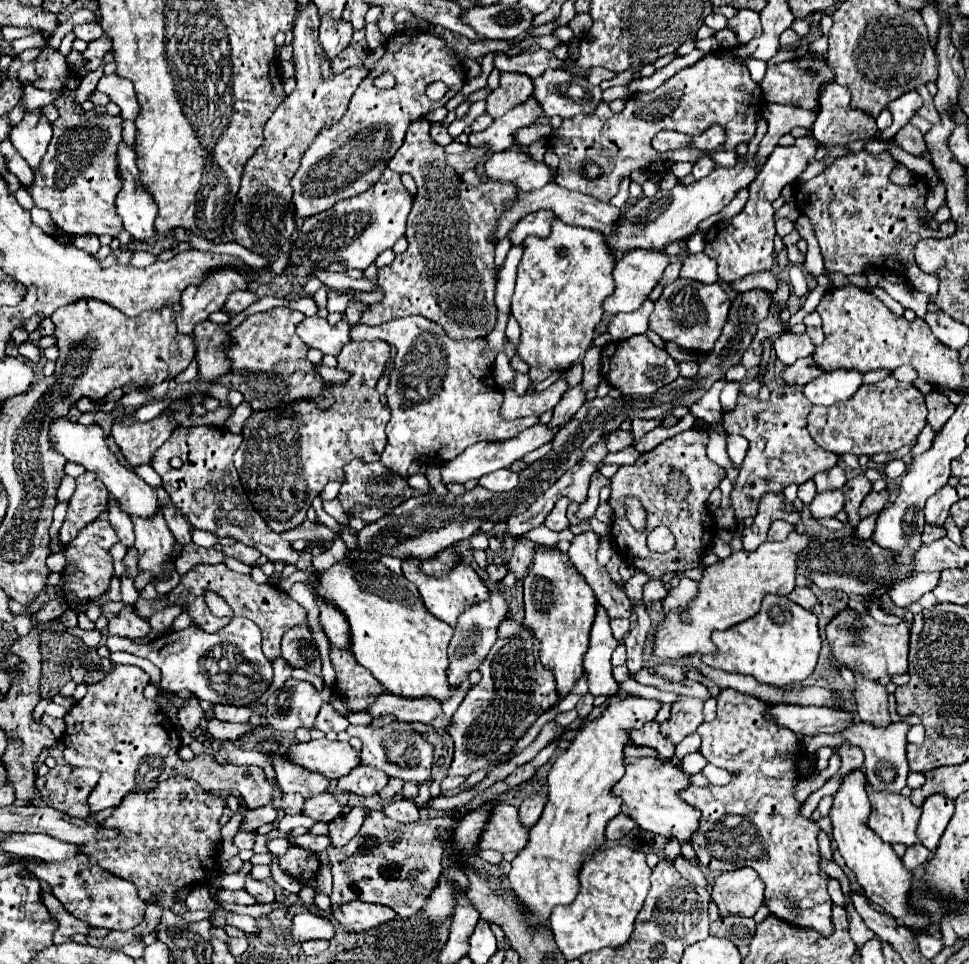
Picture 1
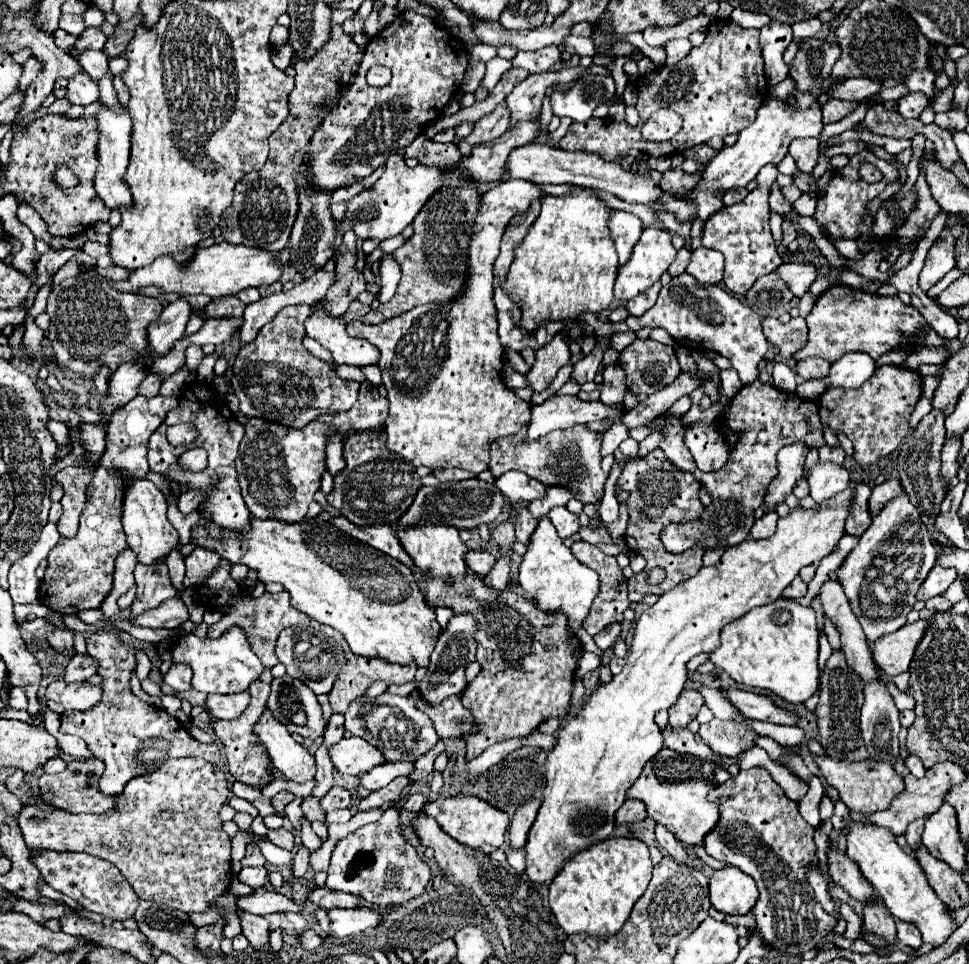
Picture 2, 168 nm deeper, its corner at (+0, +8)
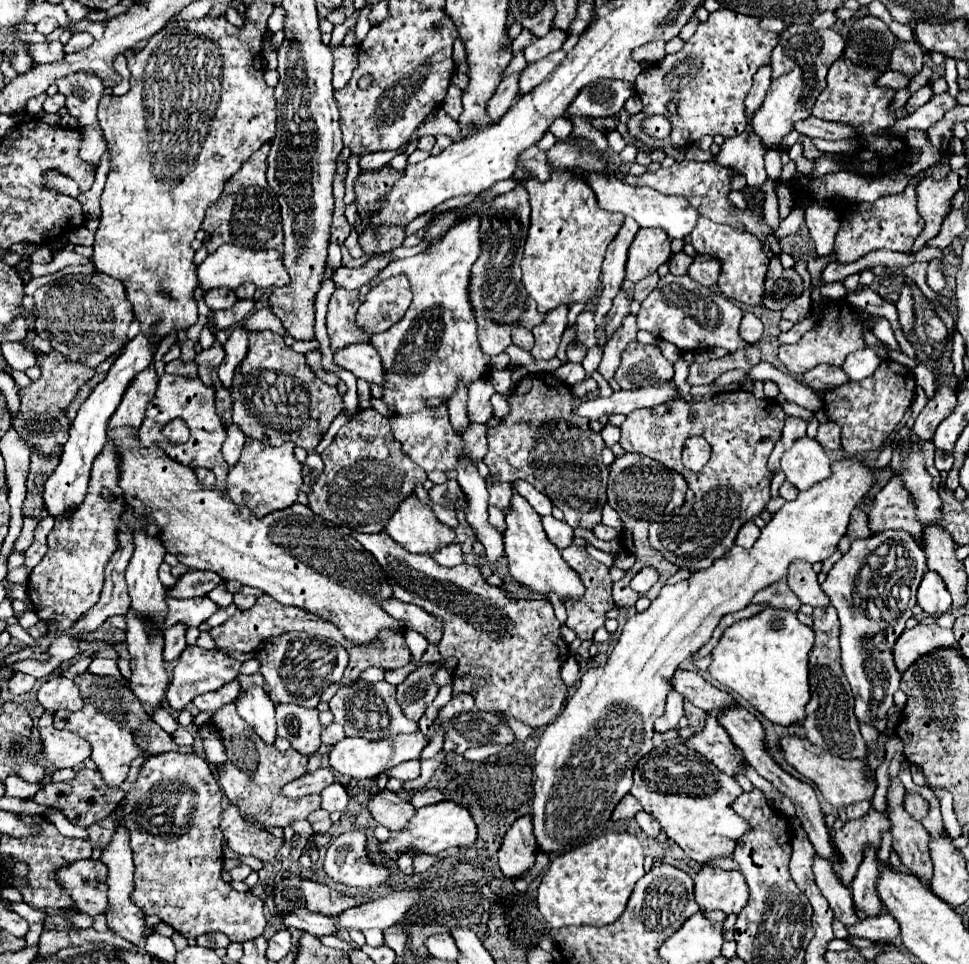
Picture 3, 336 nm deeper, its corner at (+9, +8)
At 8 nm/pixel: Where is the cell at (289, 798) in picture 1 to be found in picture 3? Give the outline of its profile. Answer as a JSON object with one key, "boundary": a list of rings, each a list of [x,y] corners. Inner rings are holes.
{"boundary":[[[322,808],[316,810],[316,812],[312,812],[312,816],[308,816],[308,822],[312,824],[312,828],[314,828],[316,834],[326,834],[330,830],[330,826],[332,826],[330,814],[324,812]]]}

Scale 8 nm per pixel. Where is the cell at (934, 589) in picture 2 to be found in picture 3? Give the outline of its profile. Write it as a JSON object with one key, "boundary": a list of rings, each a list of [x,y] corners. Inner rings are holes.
{"boundary":[[[928,570],[920,582],[918,588],[918,606],[926,612],[926,614],[942,614],[950,608],[952,598],[948,596],[948,590],[944,588],[944,580],[942,576],[938,576],[936,572]]]}

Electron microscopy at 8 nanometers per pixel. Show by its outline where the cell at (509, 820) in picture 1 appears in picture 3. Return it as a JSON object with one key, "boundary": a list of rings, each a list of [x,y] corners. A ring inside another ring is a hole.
{"boundary":[[[442,800],[432,806],[424,806],[412,816],[412,824],[404,832],[394,832],[390,838],[380,846],[390,858],[398,858],[402,852],[408,852],[410,848],[418,848],[424,854],[438,854],[454,846],[464,846],[470,848],[478,840],[478,828],[472,818],[472,814],[458,802],[454,800]]]}

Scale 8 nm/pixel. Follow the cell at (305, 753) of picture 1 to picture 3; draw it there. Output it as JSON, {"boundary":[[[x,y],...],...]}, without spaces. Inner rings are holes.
{"boundary":[[[414,732],[414,734],[400,734],[400,736],[392,736],[392,738],[384,738],[378,742],[368,742],[364,738],[344,738],[338,744],[332,746],[332,752],[328,754],[328,762],[330,768],[340,772],[342,776],[354,778],[354,780],[362,780],[362,778],[376,778],[380,772],[404,762],[404,760],[412,760],[412,758],[420,758],[424,746],[428,744],[426,736],[422,732]]]}

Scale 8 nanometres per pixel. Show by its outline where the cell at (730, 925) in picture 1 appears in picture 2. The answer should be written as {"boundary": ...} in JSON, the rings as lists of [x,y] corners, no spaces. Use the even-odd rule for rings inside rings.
{"boundary":[[[751,912],[747,916],[727,916],[725,922],[733,924],[739,930],[739,936],[751,936],[755,930],[755,918]]]}

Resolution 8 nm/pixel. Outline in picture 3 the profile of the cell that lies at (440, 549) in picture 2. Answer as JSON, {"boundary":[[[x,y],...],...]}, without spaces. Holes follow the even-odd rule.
{"boundary":[[[410,496],[400,504],[392,520],[386,524],[386,532],[408,552],[428,556],[456,540],[454,530],[440,524],[432,508],[416,496]]]}

